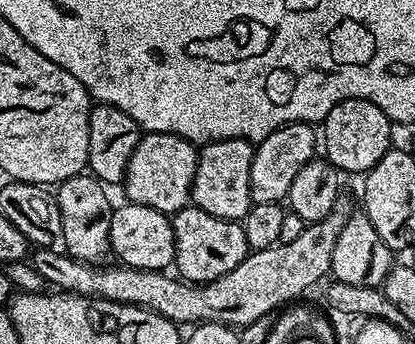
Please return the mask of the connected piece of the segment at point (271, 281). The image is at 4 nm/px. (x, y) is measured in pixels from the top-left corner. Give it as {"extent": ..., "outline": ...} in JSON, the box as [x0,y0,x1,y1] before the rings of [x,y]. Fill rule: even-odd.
{"extent":[30,191,353,327],"outline":[[[342,191],[338,199],[334,199],[334,207],[326,219],[305,224],[302,235],[290,239],[290,243],[249,252],[242,263],[234,267],[234,271],[207,283],[189,283],[175,276],[167,277],[169,274],[164,271],[130,269],[119,263],[87,265],[84,261],[68,256],[67,252],[52,247],[37,248],[31,254],[30,262],[35,271],[48,281],[49,286],[66,293],[101,297],[123,305],[141,305],[143,309],[154,311],[177,323],[192,321],[243,327],[254,323],[254,319],[262,319],[262,315],[283,310],[289,303],[300,299],[295,297],[302,296],[324,276],[327,278],[331,274],[334,246],[338,243],[342,227],[346,227],[353,212],[351,195],[348,191]]]}

